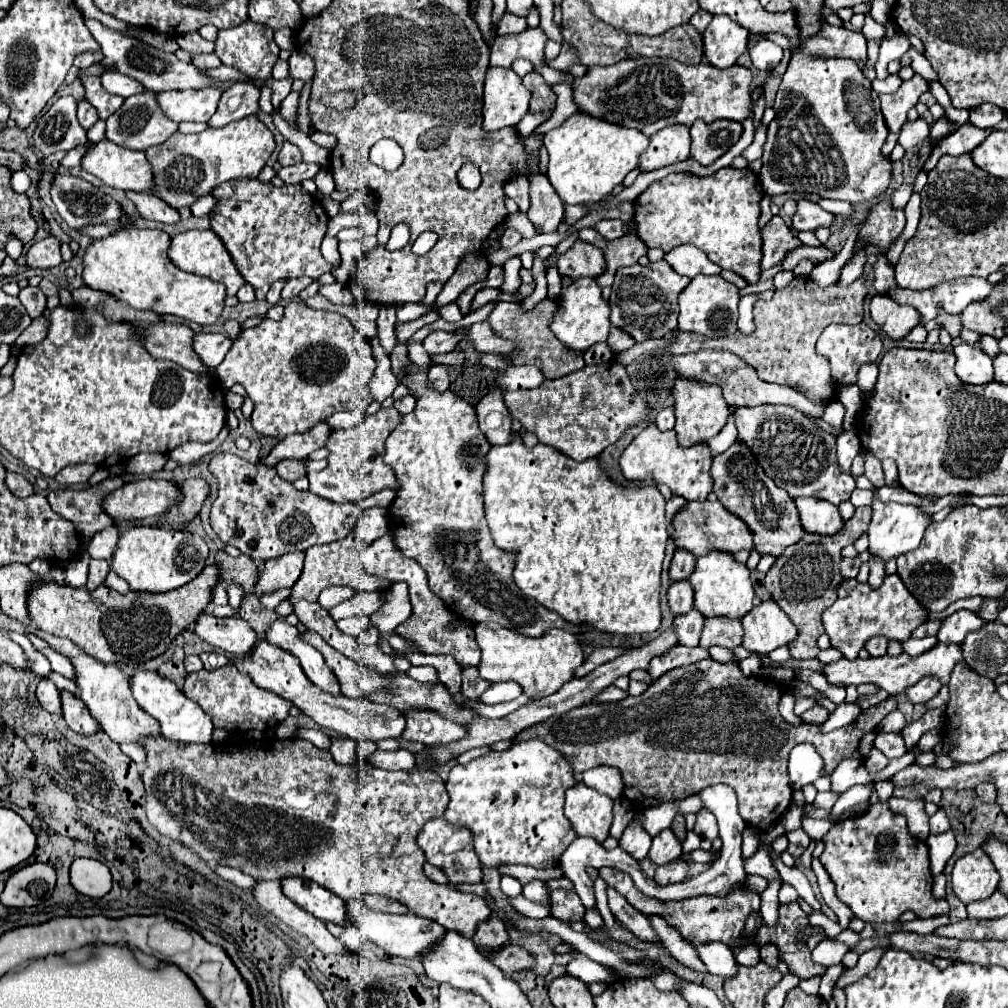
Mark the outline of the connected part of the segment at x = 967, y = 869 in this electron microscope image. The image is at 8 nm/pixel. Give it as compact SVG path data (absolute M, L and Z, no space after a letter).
M982 848L956 860L952 868L952 890L964 904L988 898L996 886L998 872Z

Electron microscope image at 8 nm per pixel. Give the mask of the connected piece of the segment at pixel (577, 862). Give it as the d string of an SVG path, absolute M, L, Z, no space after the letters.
M576 838L568 848L566 848L566 854L562 854L562 860L560 860L560 868L564 872L564 876L568 880L572 880L574 884L574 890L578 892L582 904L586 908L594 908L596 906L596 900L594 900L594 890L592 890L592 880L588 878L588 872L586 872L586 866L612 866L612 868L618 868L622 872L626 872L630 878L634 878L634 884L648 896L654 896L656 898L656 890L658 890L658 884L654 884L654 880L650 880L644 870L640 868L638 860L634 860L628 852L624 852L622 848L614 848L614 850L606 850L602 844L598 844L596 840L590 840L590 838Z

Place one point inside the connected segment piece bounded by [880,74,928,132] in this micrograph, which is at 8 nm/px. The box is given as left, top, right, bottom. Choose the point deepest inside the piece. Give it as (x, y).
(894, 106)

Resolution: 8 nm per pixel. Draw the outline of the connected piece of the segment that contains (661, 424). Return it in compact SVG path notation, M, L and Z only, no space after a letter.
M664 408L658 416L656 416L656 426L660 430L672 430L674 428L674 408Z

